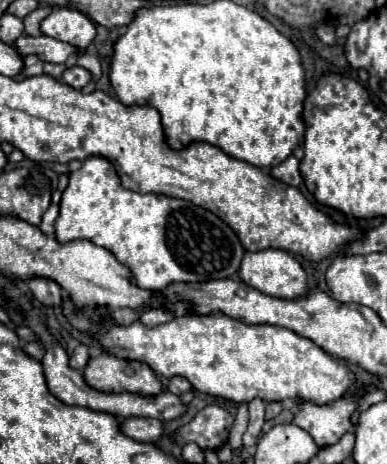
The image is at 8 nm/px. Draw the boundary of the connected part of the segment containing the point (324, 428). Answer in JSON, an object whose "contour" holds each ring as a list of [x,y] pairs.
{"contour":[[[341,398],[329,406],[315,406],[311,402],[299,404],[299,412],[293,424],[311,434],[317,446],[335,444],[345,432],[355,433],[357,425],[349,422],[351,412],[357,406],[357,398]]]}

